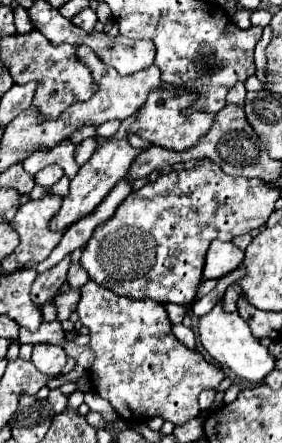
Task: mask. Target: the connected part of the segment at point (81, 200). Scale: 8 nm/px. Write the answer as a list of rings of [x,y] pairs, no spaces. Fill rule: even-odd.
[[[115,135],[107,137],[103,143],[97,145],[97,149],[93,151],[93,155],[89,157],[89,161],[79,169],[79,173],[71,179],[71,189],[69,195],[63,199],[63,205],[59,209],[59,213],[51,219],[51,229],[65,229],[69,225],[73,225],[77,219],[85,217],[87,213],[91,213],[103,199],[105,195],[113,189],[113,185],[117,181],[123,179],[125,171],[131,165],[131,159],[135,159],[139,155],[139,151],[143,149],[133,149],[127,139],[115,139]]]

